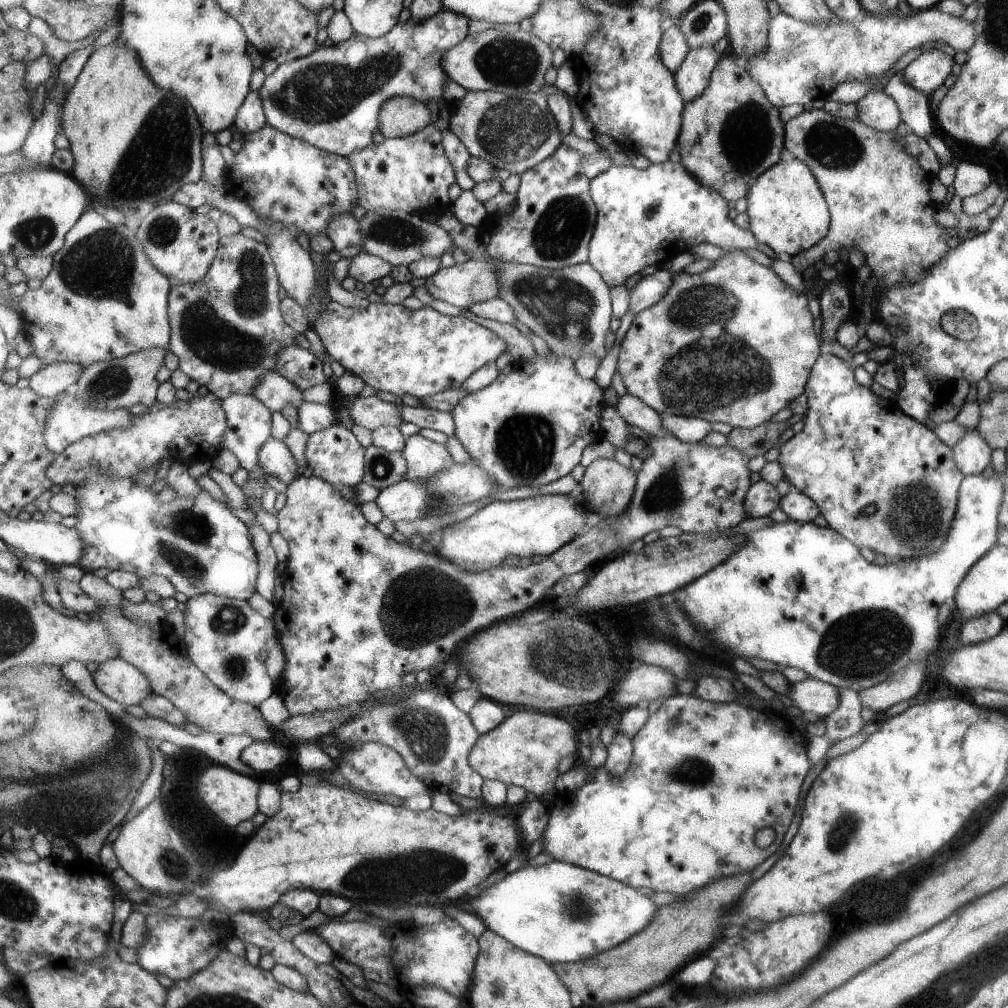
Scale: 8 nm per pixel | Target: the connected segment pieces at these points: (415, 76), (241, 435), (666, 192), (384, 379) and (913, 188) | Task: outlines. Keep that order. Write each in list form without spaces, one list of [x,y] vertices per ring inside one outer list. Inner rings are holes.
[[[444,8],[420,23],[411,18],[405,22],[399,21],[383,36],[371,38],[355,33],[349,40],[333,42],[331,46],[321,45],[307,56],[280,64],[258,90],[268,123],[281,132],[339,156],[349,156],[352,152],[363,150],[373,143],[373,134],[379,129],[385,102],[396,97],[411,97],[425,104],[443,99],[445,82],[450,78],[443,66],[444,55],[470,35],[470,22],[468,16]]]
[[[230,394],[227,398],[223,399],[223,404],[226,408],[226,413],[228,414],[228,429],[226,430],[224,448],[229,449],[233,454],[236,454],[242,464],[242,468],[251,472],[251,475],[263,475],[268,480],[269,485],[273,486],[278,493],[285,493],[288,487],[287,484],[282,483],[275,477],[267,474],[259,464],[259,453],[261,452],[263,445],[273,437],[272,428],[276,414],[254,394]]]
[[[667,161],[666,163],[652,163],[646,169],[637,169],[632,165],[613,165],[609,170],[602,172],[598,177],[595,177],[591,181],[591,194],[592,199],[598,206],[598,224],[596,231],[594,232],[594,239],[590,244],[589,262],[598,269],[611,288],[625,284],[631,276],[635,276],[637,272],[641,272],[643,268],[650,267],[651,264],[662,265],[670,262],[677,254],[681,252],[689,253],[693,246],[699,246],[699,244],[705,244],[705,242],[722,248],[735,247],[736,249],[754,248],[755,243],[757,243],[751,231],[744,231],[742,228],[735,226],[732,217],[733,209],[729,208],[728,200],[716,188],[704,185],[683,163],[672,161]]]
[[[331,301],[314,326],[323,348],[345,370],[361,376],[366,384],[377,391],[384,390],[395,395],[410,394],[423,400],[443,391],[461,388],[465,380],[489,362],[495,362],[507,351],[507,343],[491,329],[469,318],[449,316],[431,306],[409,309],[391,303],[371,303],[365,309],[345,307]]]
[[[822,109],[803,110],[786,122],[784,143],[787,150],[793,158],[810,168],[830,211],[828,234],[809,250],[787,259],[800,275],[815,263],[822,262],[829,250],[844,256],[849,248],[857,248],[864,254],[864,263],[869,266],[871,276],[877,278],[879,289],[884,289],[921,279],[926,269],[938,263],[952,249],[947,242],[952,237],[949,230],[953,229],[943,228],[934,221],[940,204],[935,203],[935,196],[931,196],[933,176],[903,152],[897,142],[899,137],[895,131],[876,131],[857,120],[839,118]]]

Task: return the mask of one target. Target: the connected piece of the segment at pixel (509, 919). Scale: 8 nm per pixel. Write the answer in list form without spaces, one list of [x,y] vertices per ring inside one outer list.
[[[555,860],[542,866],[530,866],[527,864],[525,867],[520,868],[515,872],[507,872],[501,881],[482,890],[476,897],[468,897],[467,900],[469,900],[470,905],[474,908],[473,914],[485,924],[486,928],[504,936],[507,940],[510,940],[515,944],[516,947],[525,949],[531,954],[543,957],[552,964],[584,961],[599,953],[618,947],[621,943],[625,943],[626,940],[633,938],[642,930],[649,927],[658,916],[658,912],[661,908],[650,896],[646,896],[641,890],[635,890],[635,887],[632,887],[631,885],[616,881],[605,875],[600,875],[598,872],[572,865],[571,863]]]

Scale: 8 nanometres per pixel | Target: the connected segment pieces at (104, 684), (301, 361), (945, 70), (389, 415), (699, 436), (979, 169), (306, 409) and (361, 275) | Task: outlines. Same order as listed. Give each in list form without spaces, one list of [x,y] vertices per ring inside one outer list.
[[[121,657],[109,659],[96,670],[96,685],[114,701],[122,705],[140,705],[153,692],[150,678],[138,666]]]
[[[293,345],[282,349],[277,358],[277,372],[296,384],[302,391],[331,380],[325,376],[322,360],[309,350]]]
[[[936,49],[925,50],[901,70],[902,79],[923,94],[931,95],[949,76],[953,60]]]
[[[358,397],[348,406],[353,420],[374,431],[379,427],[399,427],[404,420],[396,403],[389,404],[377,397]]]
[[[662,415],[663,426],[686,443],[701,443],[711,432],[711,423],[705,419],[681,415]]]
[[[955,161],[956,173],[952,182],[951,190],[959,198],[980,193],[989,183],[993,181],[993,177],[987,168],[973,162]]]
[[[305,402],[299,407],[300,424],[297,428],[313,434],[324,428],[339,424],[340,416],[336,404]]]
[[[363,250],[352,258],[349,275],[355,277],[361,285],[364,285],[367,282],[381,280],[381,278],[390,275],[393,267],[395,266],[384,258]]]

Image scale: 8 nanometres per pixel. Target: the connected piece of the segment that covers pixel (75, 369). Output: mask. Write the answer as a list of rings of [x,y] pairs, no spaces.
[[[66,362],[45,365],[31,378],[31,388],[35,388],[35,392],[42,397],[55,397],[67,388],[74,387],[85,367],[85,365]]]

